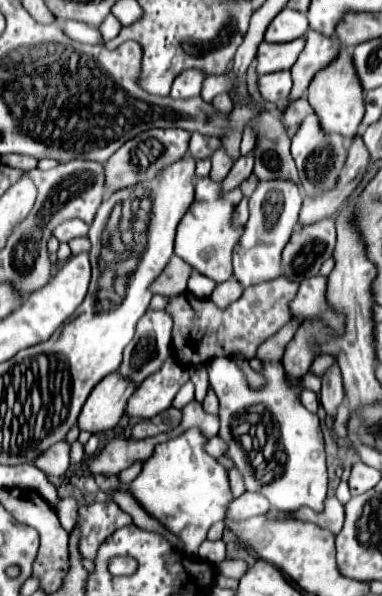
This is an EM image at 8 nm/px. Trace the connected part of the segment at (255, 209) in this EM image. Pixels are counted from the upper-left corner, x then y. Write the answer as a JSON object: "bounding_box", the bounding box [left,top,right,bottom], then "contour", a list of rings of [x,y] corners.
{"bounding_box":[233,181,303,287],"contour":[[[259,181],[255,193],[249,197],[249,221],[233,249],[233,277],[243,287],[265,283],[281,275],[281,251],[297,227],[301,203],[303,193],[291,181]]]}

